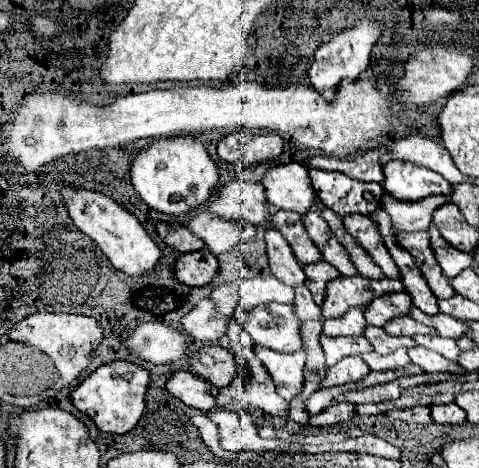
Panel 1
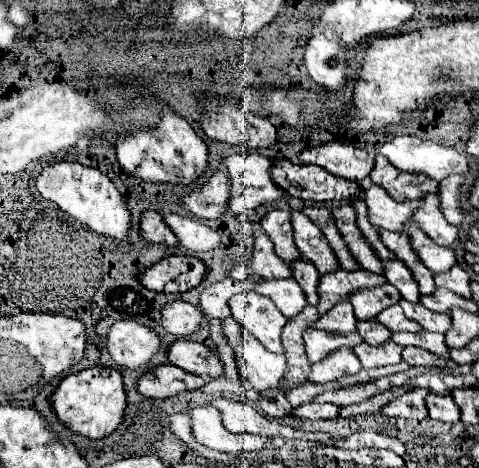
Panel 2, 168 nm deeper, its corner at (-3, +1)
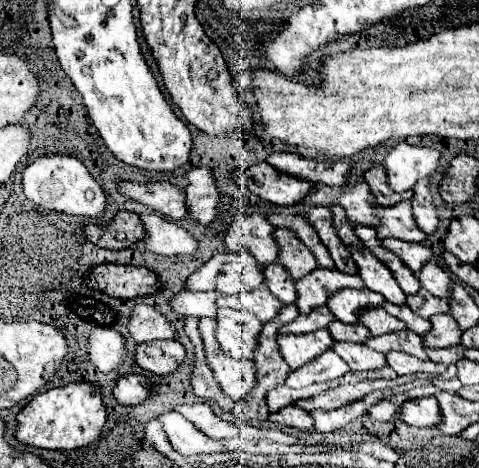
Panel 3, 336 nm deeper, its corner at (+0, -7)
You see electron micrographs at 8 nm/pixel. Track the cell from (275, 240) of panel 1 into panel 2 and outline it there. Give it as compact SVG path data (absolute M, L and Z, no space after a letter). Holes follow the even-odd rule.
M261 228L253 230L253 252L245 262L237 262L231 270L229 276L235 280L247 280L251 276L259 276L259 278L291 278L291 268L287 262L283 262L279 256L275 256L273 252L273 242L263 234Z

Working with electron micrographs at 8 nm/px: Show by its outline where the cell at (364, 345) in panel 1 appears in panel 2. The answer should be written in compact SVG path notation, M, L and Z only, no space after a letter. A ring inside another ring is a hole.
M307 328L307 332L303 332L303 342L307 348L307 360L319 362L323 360L329 352L347 346L353 348L355 344L361 344L361 336L357 332L347 332L347 336L335 336L335 332L323 332L317 328Z

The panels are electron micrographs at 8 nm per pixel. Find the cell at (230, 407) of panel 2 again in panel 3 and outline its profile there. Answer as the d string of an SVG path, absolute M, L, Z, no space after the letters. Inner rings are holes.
M208 402L182 404L182 406L176 406L174 410L178 410L184 418L192 420L200 430L206 432L206 436L212 436L216 440L232 438L232 436L236 436L240 432L236 424L230 424L230 422L224 422L222 418L218 418Z

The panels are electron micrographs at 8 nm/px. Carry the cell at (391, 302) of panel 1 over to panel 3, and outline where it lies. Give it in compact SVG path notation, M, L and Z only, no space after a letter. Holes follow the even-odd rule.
M346 288L346 290L332 294L328 298L326 306L332 310L336 320L340 320L344 324L356 324L360 320L362 312L378 308L378 306L382 306L382 302L384 302L384 296L380 296L378 292L372 292L368 288L362 288L362 290Z

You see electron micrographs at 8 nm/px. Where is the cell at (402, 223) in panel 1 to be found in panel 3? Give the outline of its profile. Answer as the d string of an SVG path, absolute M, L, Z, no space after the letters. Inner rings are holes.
M364 180L356 182L356 186L352 186L346 194L342 194L338 198L338 204L342 204L346 208L348 222L352 226L358 226L358 224L372 226L372 228L380 226L380 218L376 216L378 204Z

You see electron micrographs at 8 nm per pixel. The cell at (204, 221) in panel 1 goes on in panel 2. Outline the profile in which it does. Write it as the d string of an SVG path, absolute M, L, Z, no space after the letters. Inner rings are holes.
M163 214L163 222L177 236L179 246L183 246L187 250L205 252L205 250L213 250L221 242L219 234L213 228L209 228L193 218L185 218L179 214Z

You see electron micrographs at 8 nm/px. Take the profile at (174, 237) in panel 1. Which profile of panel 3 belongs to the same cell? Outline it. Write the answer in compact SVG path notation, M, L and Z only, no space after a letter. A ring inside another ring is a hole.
M118 212L110 226L94 226L86 224L86 236L100 248L122 250L134 248L140 240L144 240L144 226L140 216L134 212Z

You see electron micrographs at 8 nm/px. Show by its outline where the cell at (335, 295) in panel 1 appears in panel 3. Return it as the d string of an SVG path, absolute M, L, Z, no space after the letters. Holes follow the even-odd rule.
M318 266L308 276L296 282L296 292L298 292L296 306L300 308L300 314L308 314L314 308L324 306L334 292L344 288L366 288L366 286L360 280L360 276Z

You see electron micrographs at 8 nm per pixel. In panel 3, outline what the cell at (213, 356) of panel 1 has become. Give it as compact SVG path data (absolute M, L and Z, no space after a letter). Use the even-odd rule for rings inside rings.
M156 340L138 346L136 362L140 368L158 376L170 376L184 364L184 346L176 340Z

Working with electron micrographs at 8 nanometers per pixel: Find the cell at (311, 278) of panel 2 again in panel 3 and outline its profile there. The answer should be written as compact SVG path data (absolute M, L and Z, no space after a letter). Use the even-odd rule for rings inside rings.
M270 264L264 268L266 280L268 280L268 290L282 300L284 304L296 304L296 282L290 276L290 272L286 272L280 264Z

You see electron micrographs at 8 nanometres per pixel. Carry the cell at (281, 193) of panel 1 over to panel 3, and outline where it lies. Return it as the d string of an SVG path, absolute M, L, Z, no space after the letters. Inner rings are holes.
M192 168L186 172L188 186L188 208L190 216L196 218L200 224L210 224L218 216L218 204L220 204L220 186L214 180L212 168Z

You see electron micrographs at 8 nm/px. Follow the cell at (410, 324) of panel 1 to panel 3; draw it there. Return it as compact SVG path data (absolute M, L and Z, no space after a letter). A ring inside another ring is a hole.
M374 308L374 310L364 312L360 316L360 324L364 324L372 332L372 336L382 336L386 332L398 332L406 328L402 320L396 320L394 316L384 312L384 308Z

